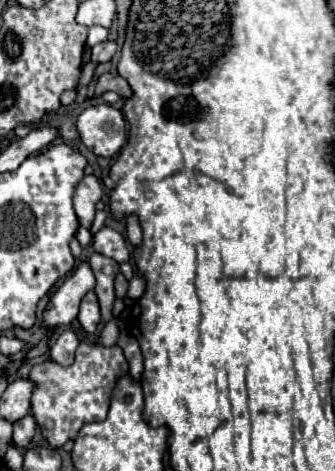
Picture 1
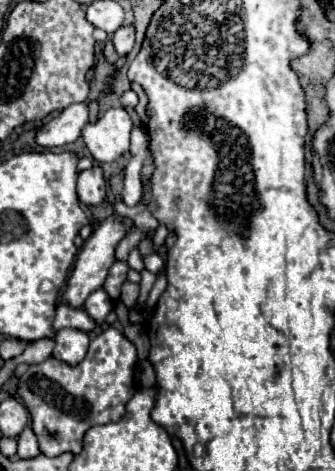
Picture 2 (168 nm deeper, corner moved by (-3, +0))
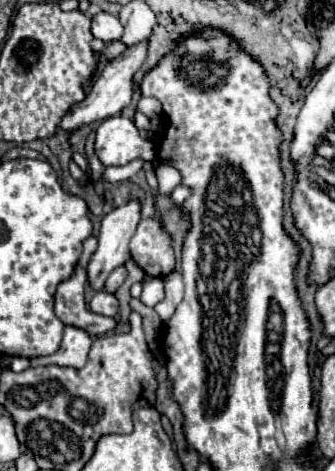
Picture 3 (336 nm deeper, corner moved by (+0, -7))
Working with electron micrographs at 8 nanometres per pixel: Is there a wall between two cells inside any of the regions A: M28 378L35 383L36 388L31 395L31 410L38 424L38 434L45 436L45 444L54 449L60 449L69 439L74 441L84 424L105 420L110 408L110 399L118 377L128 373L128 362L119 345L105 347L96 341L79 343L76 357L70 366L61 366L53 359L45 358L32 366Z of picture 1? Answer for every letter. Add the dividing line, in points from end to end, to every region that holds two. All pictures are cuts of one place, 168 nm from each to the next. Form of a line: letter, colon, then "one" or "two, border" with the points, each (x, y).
A: one

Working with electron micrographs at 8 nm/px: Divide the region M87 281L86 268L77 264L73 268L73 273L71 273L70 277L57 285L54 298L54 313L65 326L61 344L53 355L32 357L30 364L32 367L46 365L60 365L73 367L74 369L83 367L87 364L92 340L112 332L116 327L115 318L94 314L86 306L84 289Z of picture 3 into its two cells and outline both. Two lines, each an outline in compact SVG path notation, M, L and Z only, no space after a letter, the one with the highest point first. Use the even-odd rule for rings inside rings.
M77 264L70 277L57 285L54 313L64 326L87 331L94 340L112 332L116 327L116 319L94 314L86 306L84 289L87 281L86 268Z
M65 326L61 344L53 355L32 357L31 366L60 365L73 367L74 369L85 366L88 361L88 353L92 344L92 338L78 327Z

